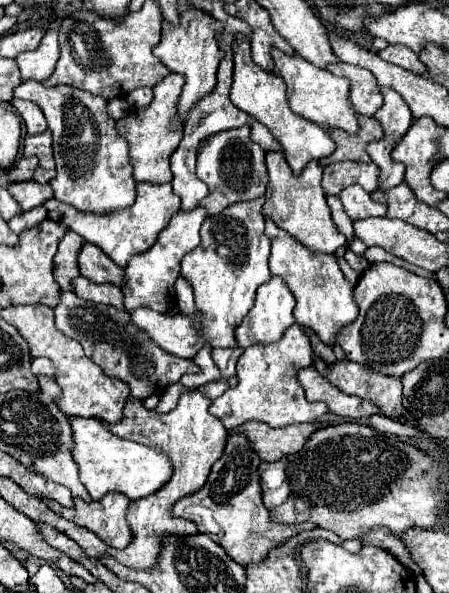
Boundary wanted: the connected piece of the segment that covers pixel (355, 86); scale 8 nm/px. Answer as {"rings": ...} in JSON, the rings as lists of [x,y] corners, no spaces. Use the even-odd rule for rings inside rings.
{"rings":[[[341,61],[327,65],[327,69],[333,75],[347,77],[351,81],[351,103],[359,115],[373,115],[383,105],[383,97],[379,93],[377,79],[373,79],[369,71],[341,63]]]}

